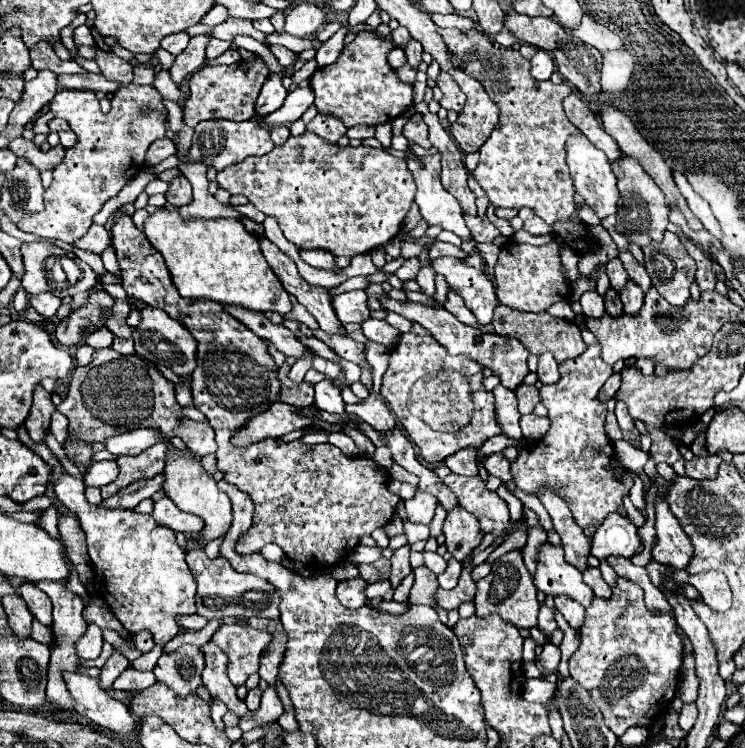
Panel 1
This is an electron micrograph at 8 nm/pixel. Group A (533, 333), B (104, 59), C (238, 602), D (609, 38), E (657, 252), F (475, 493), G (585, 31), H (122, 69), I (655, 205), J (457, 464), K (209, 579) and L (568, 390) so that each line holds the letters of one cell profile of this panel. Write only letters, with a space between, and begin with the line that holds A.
A
B H
C K
D G
E
F
I
J
L

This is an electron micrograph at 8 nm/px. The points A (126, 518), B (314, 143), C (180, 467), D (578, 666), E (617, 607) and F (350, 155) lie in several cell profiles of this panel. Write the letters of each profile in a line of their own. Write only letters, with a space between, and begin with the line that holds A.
A
B F
C
D E

